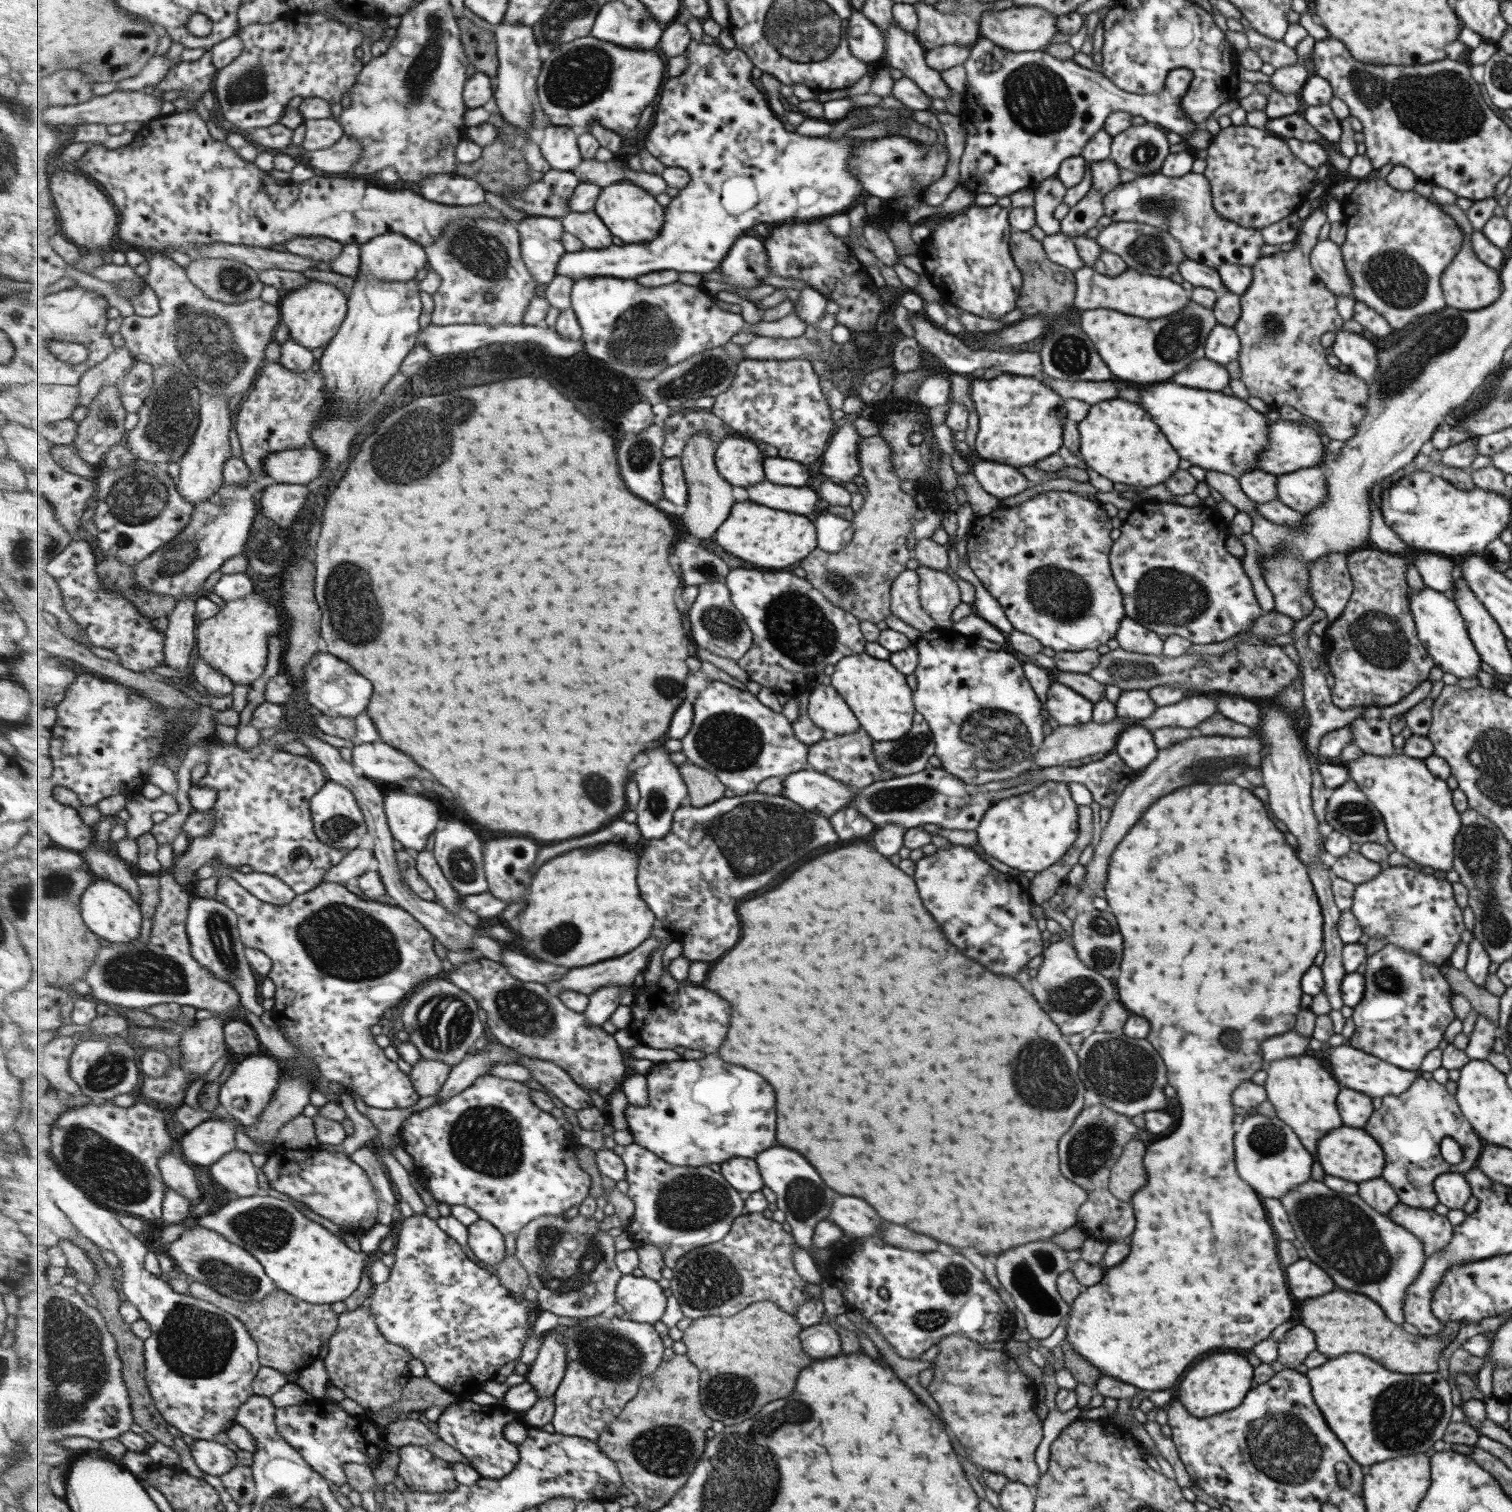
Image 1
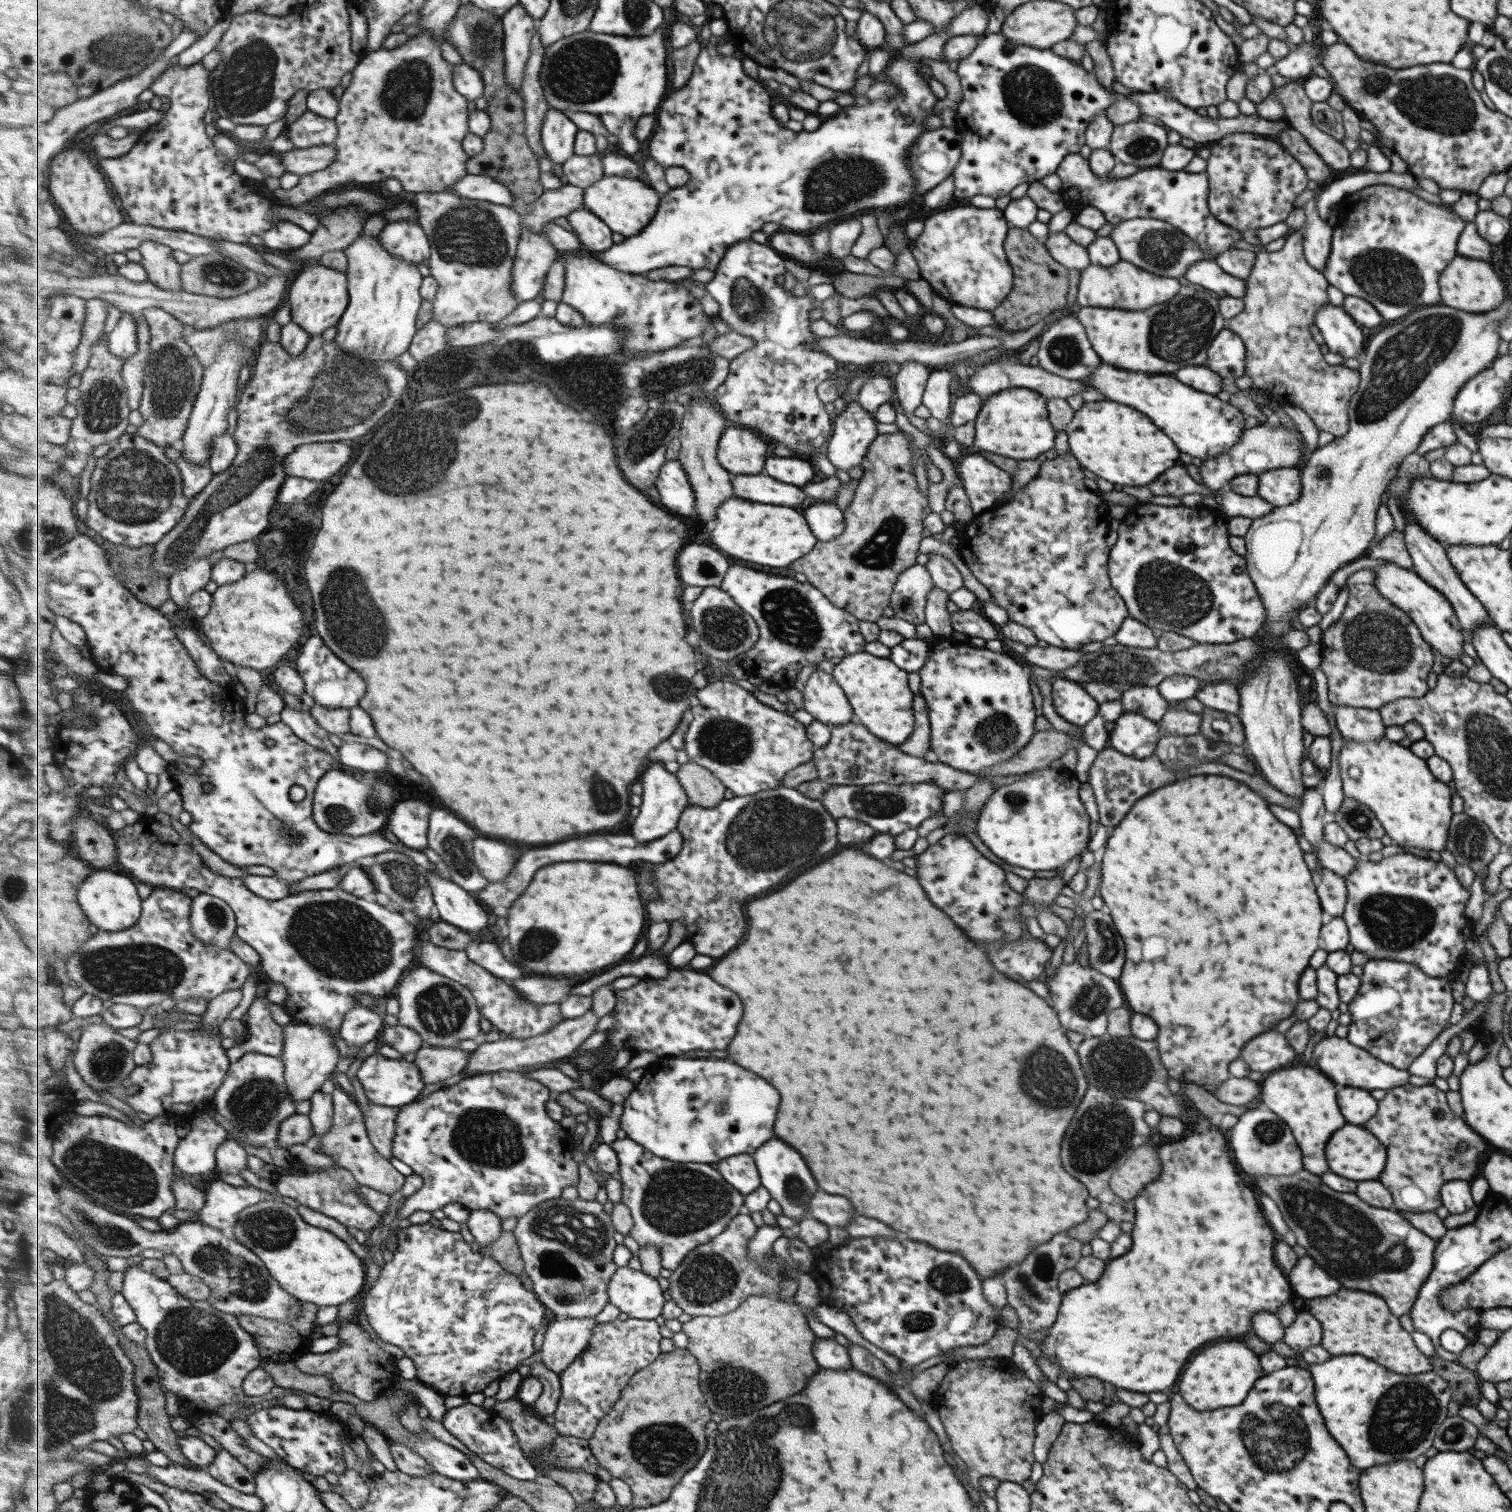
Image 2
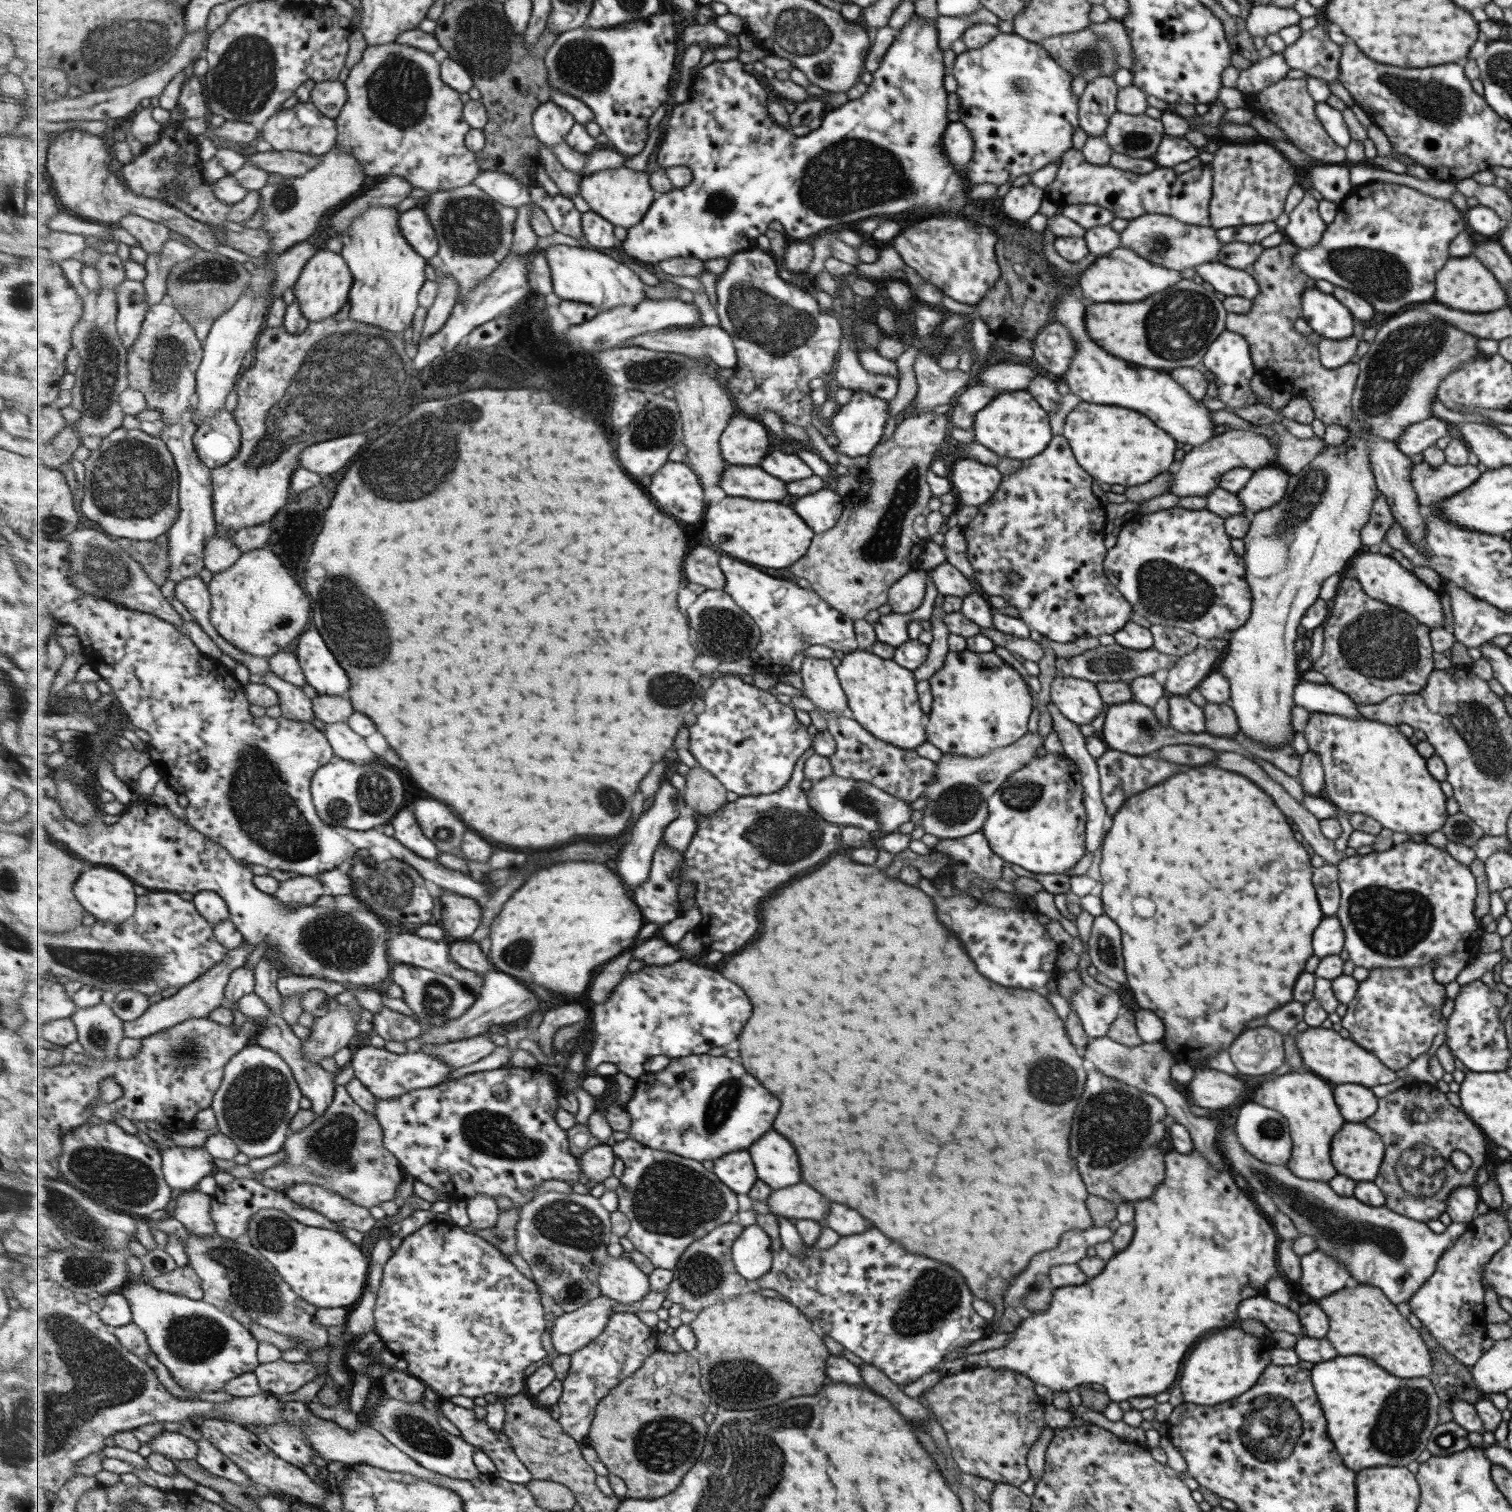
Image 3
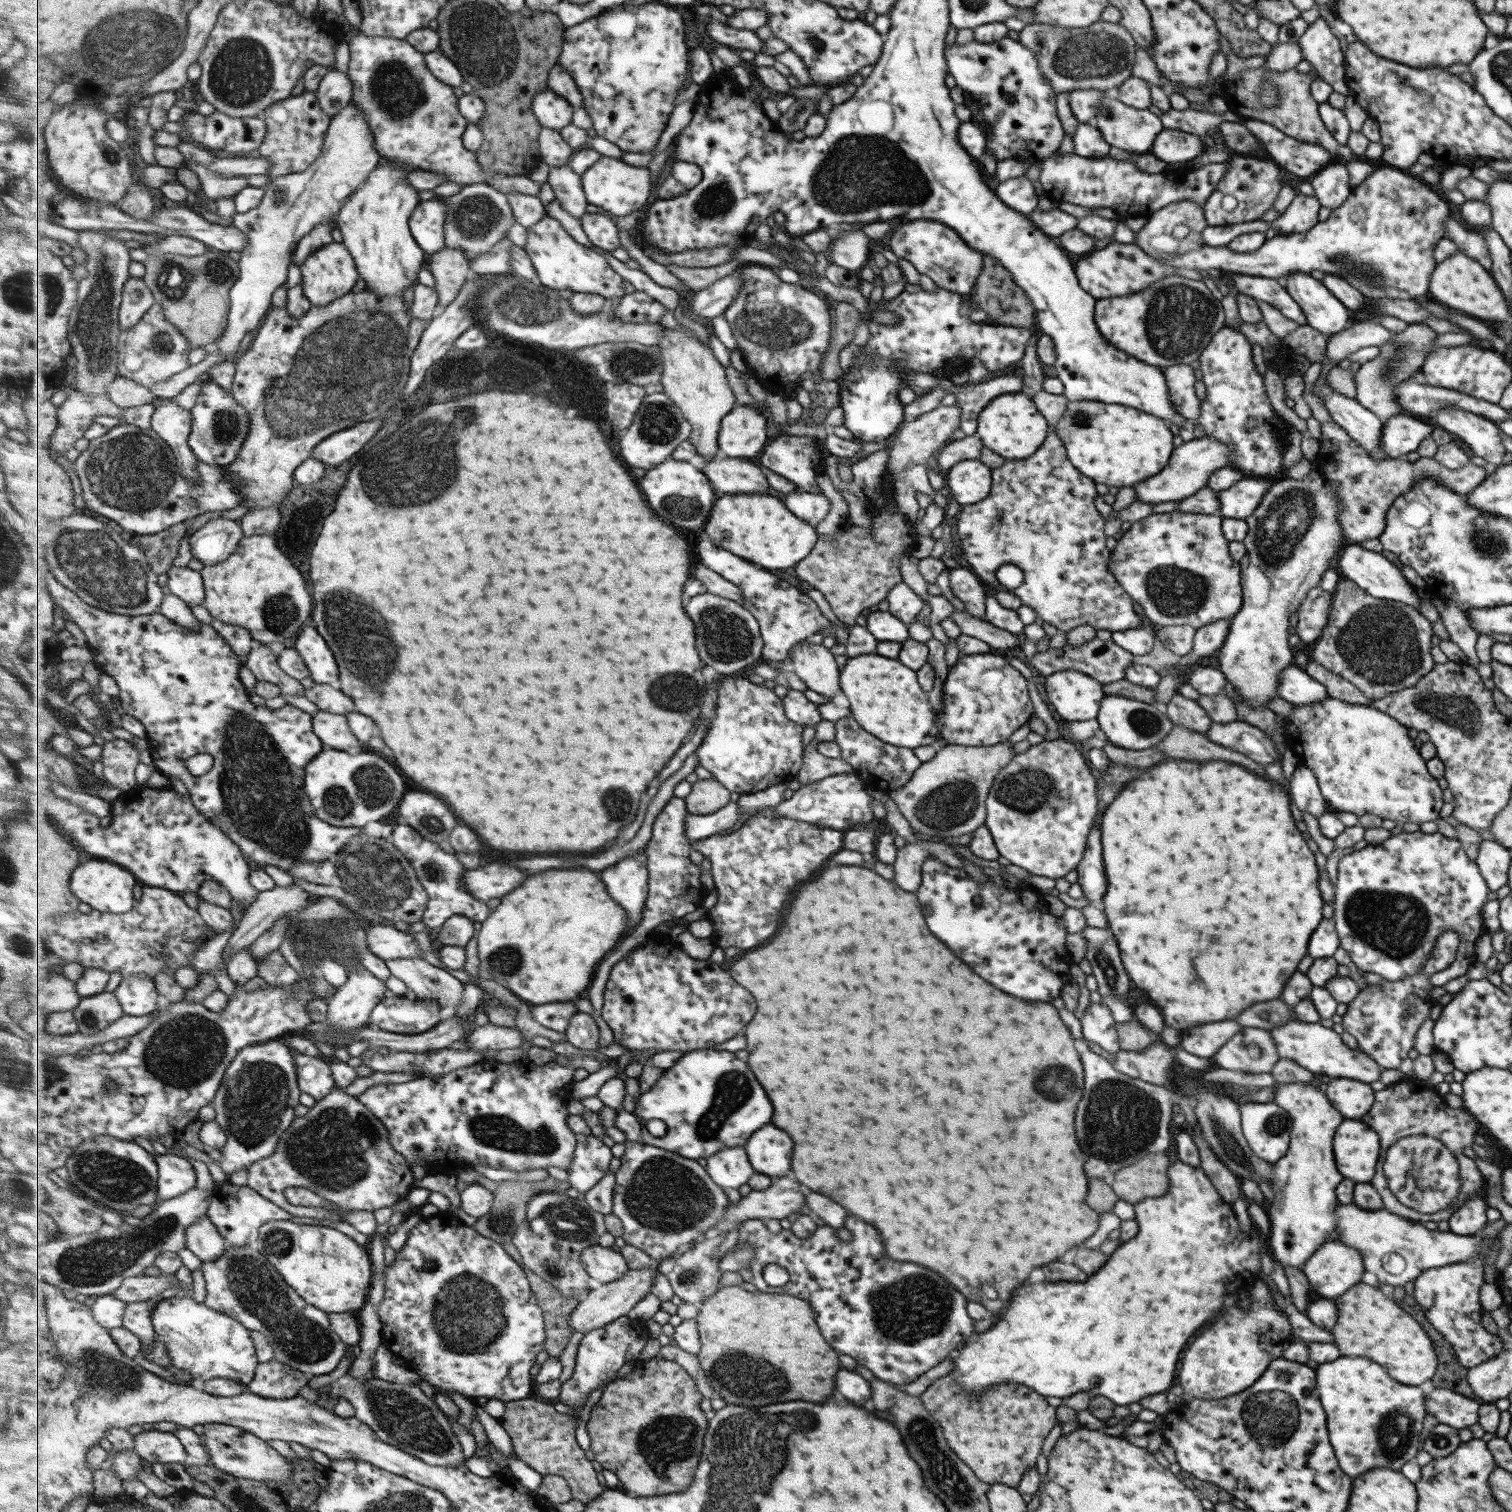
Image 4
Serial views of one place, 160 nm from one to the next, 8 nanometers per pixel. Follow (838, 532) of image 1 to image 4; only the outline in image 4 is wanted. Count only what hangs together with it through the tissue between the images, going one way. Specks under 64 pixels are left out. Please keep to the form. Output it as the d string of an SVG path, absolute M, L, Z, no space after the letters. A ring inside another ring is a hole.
M803 491L787 494L785 504L791 508L791 512L795 512L795 516L799 516L811 526L817 526L831 508L831 503L825 495Z

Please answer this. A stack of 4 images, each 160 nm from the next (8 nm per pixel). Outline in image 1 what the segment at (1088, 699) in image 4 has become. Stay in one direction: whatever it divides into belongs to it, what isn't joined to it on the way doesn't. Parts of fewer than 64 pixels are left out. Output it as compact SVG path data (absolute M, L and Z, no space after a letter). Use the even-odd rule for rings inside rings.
M1053 682L1046 696L1043 707L1059 726L1072 727L1091 721L1093 704L1063 684Z

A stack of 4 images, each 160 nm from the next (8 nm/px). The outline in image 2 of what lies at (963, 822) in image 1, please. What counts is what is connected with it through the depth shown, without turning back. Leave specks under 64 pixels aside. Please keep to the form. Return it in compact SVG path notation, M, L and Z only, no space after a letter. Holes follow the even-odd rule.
M884 782L866 784L863 786L835 786L829 785L824 789L823 796L819 802L826 808L826 811L835 820L839 818L849 818L849 820L859 820L866 826L871 827L877 834L886 834L894 837L896 834L907 829L916 829L923 820L929 818L942 810L941 795L944 793L940 786L933 783L913 783L892 785Z

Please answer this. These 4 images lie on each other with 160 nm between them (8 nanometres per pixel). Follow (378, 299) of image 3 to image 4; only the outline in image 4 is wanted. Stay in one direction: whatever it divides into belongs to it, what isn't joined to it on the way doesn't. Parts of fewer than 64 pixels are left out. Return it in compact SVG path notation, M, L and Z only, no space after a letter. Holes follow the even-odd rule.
M387 160L371 172L363 186L358 188L343 206L338 215L338 228L350 253L355 257L359 275L364 281L365 289L374 290L378 296L405 296L405 290L419 282L419 272L425 262L425 251L419 246L412 234L411 219L422 201L419 199L419 190L406 182L408 172L401 170L395 162Z

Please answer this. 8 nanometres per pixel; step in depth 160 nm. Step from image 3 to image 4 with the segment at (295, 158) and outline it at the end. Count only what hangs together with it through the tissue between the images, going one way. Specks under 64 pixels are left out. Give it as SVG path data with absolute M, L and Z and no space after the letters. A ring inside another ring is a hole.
M222 155L213 163L207 166L224 177L249 176L250 174L268 175L272 162L263 156L252 158L247 156Z

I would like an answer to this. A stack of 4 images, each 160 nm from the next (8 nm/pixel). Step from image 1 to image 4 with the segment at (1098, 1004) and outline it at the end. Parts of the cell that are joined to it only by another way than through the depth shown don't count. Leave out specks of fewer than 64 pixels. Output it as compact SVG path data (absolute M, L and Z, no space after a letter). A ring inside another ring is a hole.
M1089 1003L1079 1019L1081 1034L1085 1040L1097 1046L1102 1053L1110 1054L1119 1050L1117 1033L1110 1007L1100 1003Z

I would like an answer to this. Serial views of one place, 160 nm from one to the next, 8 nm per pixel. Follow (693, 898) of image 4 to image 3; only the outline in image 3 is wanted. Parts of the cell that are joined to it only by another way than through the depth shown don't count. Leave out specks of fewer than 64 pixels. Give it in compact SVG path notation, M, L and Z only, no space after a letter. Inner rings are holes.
M663 838L662 843L658 846L658 851L655 852L650 877L636 888L635 893L635 902L644 911L648 922L664 926L683 914L681 904L679 904L679 887L681 886L681 882L684 882L682 880L683 863L684 853L666 844L666 840Z

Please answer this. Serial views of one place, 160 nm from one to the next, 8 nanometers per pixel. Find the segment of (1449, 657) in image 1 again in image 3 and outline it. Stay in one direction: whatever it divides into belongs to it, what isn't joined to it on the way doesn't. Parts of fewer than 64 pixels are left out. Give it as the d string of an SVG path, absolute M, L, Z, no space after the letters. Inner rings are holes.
M1362 549L1349 560L1347 568L1351 566L1353 567L1352 578L1355 578L1363 592L1373 600L1379 600L1379 602L1401 609L1429 629L1444 626L1444 612L1438 597L1439 592L1431 590L1415 578L1412 571L1401 567L1390 555L1370 553Z

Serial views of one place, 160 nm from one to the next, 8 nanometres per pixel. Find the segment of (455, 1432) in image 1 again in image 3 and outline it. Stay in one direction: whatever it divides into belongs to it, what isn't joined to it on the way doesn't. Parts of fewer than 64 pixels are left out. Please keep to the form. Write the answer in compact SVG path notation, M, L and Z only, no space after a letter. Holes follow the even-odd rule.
M443 1400L440 1408L445 1413L445 1416L457 1426L460 1430L461 1437L465 1441L475 1447L481 1447L481 1449L495 1461L498 1468L496 1474L499 1478L523 1485L530 1483L534 1479L534 1474L531 1474L530 1469L526 1467L526 1464L518 1457L518 1454L515 1453L510 1436L507 1436L504 1429L494 1431L488 1419L477 1419L475 1410L457 1406L450 1401Z

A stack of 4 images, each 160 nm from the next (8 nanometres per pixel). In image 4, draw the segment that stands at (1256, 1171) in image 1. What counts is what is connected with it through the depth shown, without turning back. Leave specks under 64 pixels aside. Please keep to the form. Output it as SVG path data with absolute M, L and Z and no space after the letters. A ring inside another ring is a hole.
M1240 1102L1240 1129L1248 1147L1261 1160L1271 1164L1286 1152L1292 1119L1273 1102Z

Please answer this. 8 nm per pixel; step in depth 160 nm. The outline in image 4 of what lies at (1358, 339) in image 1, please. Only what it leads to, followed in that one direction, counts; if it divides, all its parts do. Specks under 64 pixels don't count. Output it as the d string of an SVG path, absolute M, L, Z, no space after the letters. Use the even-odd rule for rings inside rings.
M1296 271L1285 275L1280 283L1289 296L1300 306L1306 324L1323 336L1343 333L1349 323L1349 310L1329 293L1325 286L1307 273Z

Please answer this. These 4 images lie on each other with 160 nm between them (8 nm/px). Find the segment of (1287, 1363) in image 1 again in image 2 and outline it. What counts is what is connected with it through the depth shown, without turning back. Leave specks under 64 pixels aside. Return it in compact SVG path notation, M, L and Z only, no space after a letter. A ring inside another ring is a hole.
M1307 1312L1296 1313L1296 1317L1289 1326L1284 1327L1282 1341L1291 1348L1293 1352L1303 1352L1309 1346L1319 1344L1321 1328L1319 1322L1309 1316Z

